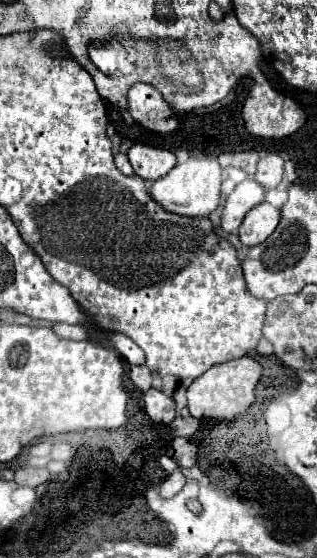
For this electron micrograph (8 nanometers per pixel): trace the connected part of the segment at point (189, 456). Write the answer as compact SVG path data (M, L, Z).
M175 438L173 450L175 450L173 458L181 468L191 468L197 464L197 446L191 438Z

